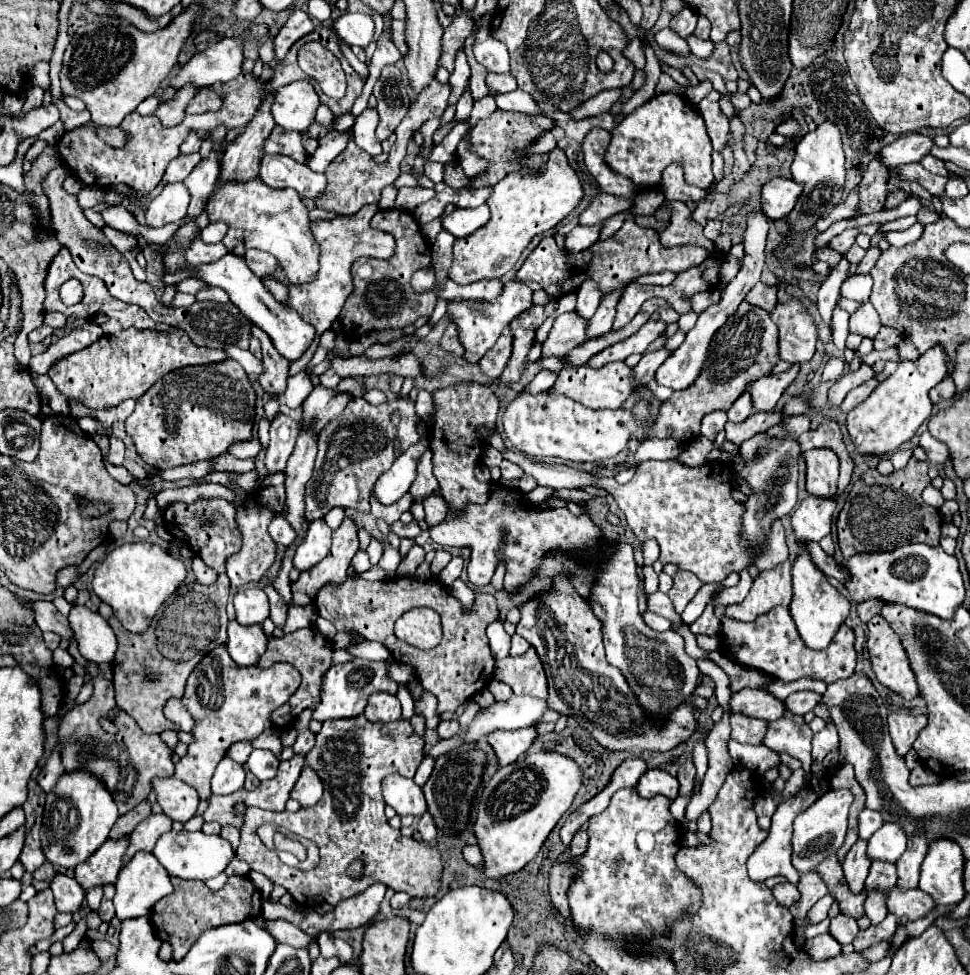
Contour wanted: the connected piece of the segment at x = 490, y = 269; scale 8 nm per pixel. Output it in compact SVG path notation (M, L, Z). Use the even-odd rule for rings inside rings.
M558 147L550 151L548 163L542 173L524 177L512 173L510 177L504 177L500 183L496 183L496 187L492 187L492 193L486 199L486 205L490 207L488 223L476 233L456 239L452 247L454 259L452 267L448 269L448 277L460 285L480 279L504 277L514 267L532 237L556 227L568 213L574 211L582 195L582 181L568 165L564 151Z

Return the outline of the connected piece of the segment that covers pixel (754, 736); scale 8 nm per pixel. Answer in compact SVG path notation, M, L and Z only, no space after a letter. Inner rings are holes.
M741 713L730 715L731 738L738 743L760 745L766 735L767 722L762 719L747 717Z

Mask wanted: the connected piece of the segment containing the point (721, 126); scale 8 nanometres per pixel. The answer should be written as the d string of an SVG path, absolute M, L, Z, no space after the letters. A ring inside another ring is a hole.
M710 91L698 103L698 111L704 117L714 151L722 151L728 145L728 117L722 113L722 109L718 105L718 99L720 99L720 93L718 91Z

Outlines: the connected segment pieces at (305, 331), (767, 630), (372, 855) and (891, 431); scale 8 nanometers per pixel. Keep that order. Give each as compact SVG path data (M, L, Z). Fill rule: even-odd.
M228 253L228 255L224 255L222 259L218 259L218 261L214 261L214 263L206 263L206 265L190 265L190 263L184 263L184 269L190 271L188 277L200 279L200 281L204 281L208 287L220 287L220 289L224 289L224 291L228 293L230 301L232 301L254 325L258 325L258 327L272 339L272 343L274 343L274 347L278 349L278 353L280 353L282 357L286 357L288 361L300 359L302 353L304 353L304 351L310 347L310 343L314 341L316 331L314 331L306 321L302 321L292 307L278 303L278 301L272 297L272 293L264 287L262 279L256 277L256 275L248 269L248 265L246 265L246 261L244 261L242 257L234 257L232 253Z
M788 607L772 609L770 613L758 617L758 621L754 621L750 625L742 623L742 621L730 621L728 617L724 617L724 609L716 609L716 615L722 623L720 635L724 641L724 651L738 663L758 669L774 679L796 681L796 679L808 677L808 679L818 679L818 681L824 681L826 685L830 685L838 679L846 679L854 673L854 667L856 667L854 631L848 629L846 625L840 627L840 631L836 633L836 637L828 649L810 651L810 649L806 649L806 645L802 645L802 639L798 637L798 631L794 629L794 621L788 613Z
M364 717L324 721L322 731L316 735L314 749L306 755L306 763L324 783L322 799L314 807L300 808L298 813L274 813L250 807L246 811L236 857L246 861L252 871L260 871L276 885L282 885L294 897L298 907L316 907L320 903L338 905L338 901L350 899L374 883L382 883L418 899L434 897L442 885L440 851L392 829L384 815L384 799L380 793L380 783L386 773L398 773L408 779L414 777L420 761L424 759L422 749L424 739L414 733L410 721L398 719L390 725L370 725ZM262 823L280 825L290 833L314 841L320 849L318 865L310 871L302 871L288 867L282 861L262 861L268 857L266 847L256 835L256 827ZM354 859L366 861L364 877L358 881L346 875L346 869Z
M938 347L926 351L914 361L900 361L898 369L888 379L878 383L870 397L846 415L846 429L852 443L856 445L856 451L860 455L884 457L896 451L902 443L910 441L910 437L916 435L918 427L932 413L932 401L928 397L928 391L938 385L946 377L946 373L948 369L944 361L944 351Z

